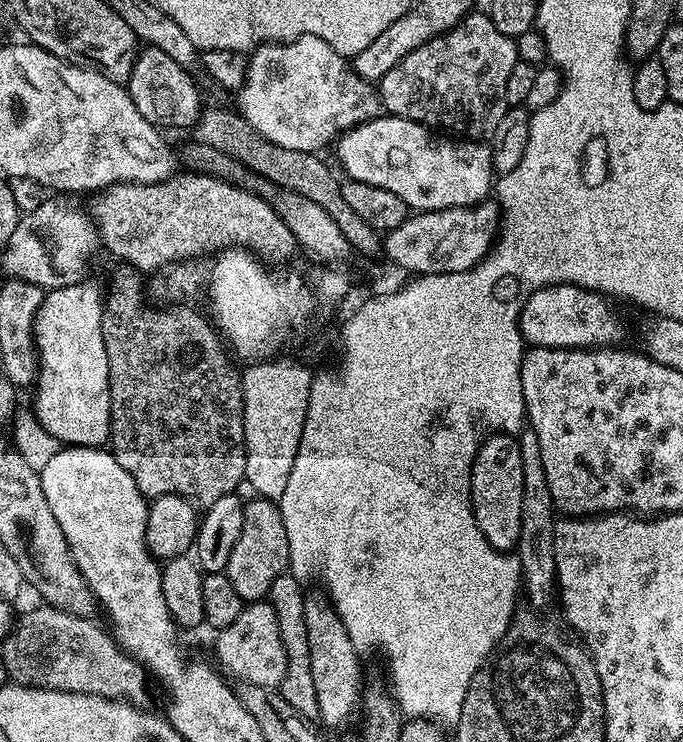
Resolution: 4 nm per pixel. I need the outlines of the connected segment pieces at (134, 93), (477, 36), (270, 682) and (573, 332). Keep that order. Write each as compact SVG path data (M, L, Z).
M141 47L134 62L134 70L127 82L127 90L134 106L138 106L138 114L146 118L146 122L156 125L161 130L167 128L195 129L202 111L200 92L192 81L193 73L189 69L178 66L174 58L162 54L162 50Z
M473 10L450 30L430 38L430 42L418 46L418 50L410 50L398 66L391 68L378 81L380 107L387 115L413 120L440 134L451 134L468 142L487 141L494 130L498 130L502 114L510 107L506 98L506 81L510 79L510 70L514 70L516 61L515 39L502 34L488 14Z
M245 603L238 618L234 618L230 626L219 629L217 636L220 637L216 640L216 656L225 673L233 672L237 676L235 679L245 684L279 689L286 674L286 650L282 646L282 634L278 634L278 618L274 618L271 604Z
M549 284L547 288L533 292L525 302L520 312L520 333L529 345L537 348L603 348L619 345L624 336L624 324L607 302L601 293L590 292L576 284Z

